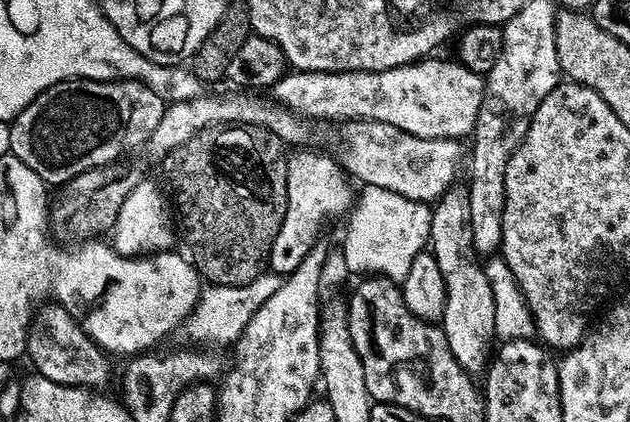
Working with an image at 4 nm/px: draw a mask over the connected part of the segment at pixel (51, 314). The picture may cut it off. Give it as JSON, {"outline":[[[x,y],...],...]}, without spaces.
{"outline":[[[47,301],[32,316],[27,333],[26,356],[33,363],[34,372],[61,385],[103,389],[111,379],[108,352],[98,347],[81,329],[76,319],[61,304]]]}

